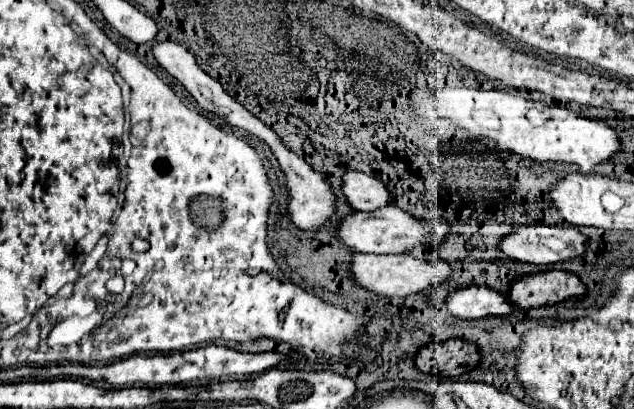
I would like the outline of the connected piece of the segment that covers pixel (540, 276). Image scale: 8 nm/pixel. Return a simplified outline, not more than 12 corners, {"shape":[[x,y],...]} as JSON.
{"shape":[[547,271],[513,281],[517,309],[583,299],[575,273]]}

